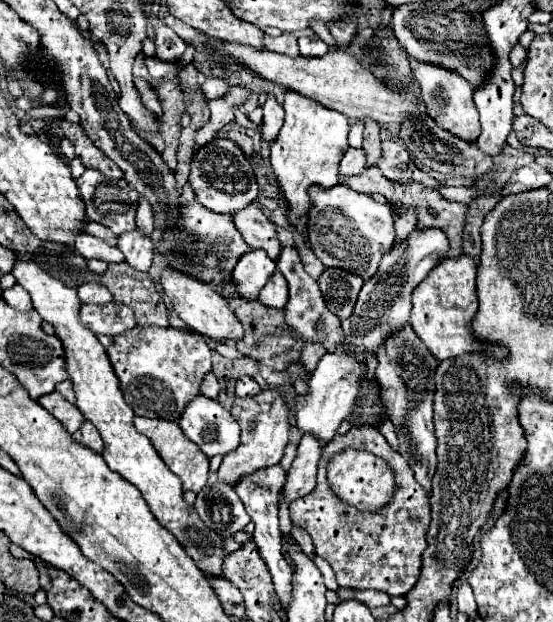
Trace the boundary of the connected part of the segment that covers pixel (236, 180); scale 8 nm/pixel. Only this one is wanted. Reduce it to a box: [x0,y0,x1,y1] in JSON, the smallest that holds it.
[188,138,258,214]

